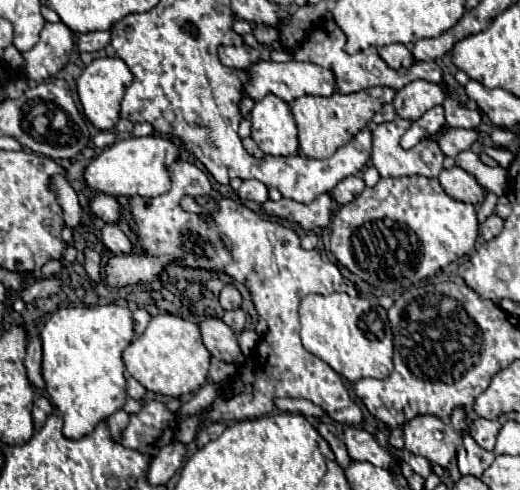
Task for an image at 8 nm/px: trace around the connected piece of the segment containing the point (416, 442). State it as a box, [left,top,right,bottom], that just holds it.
[403,414,459,466]

